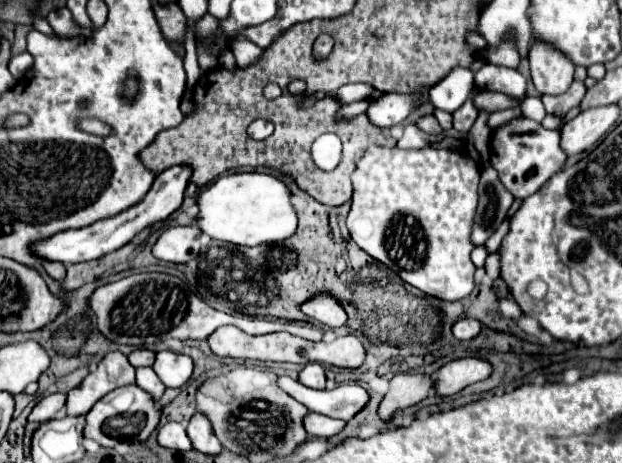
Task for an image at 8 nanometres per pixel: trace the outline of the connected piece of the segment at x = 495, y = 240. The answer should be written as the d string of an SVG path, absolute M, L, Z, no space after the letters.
M510 218L505 219L500 227L493 233L493 235L486 241L484 246L488 249L488 253L491 254L497 251L501 245L503 238L507 235L509 231Z

